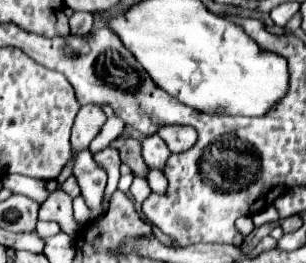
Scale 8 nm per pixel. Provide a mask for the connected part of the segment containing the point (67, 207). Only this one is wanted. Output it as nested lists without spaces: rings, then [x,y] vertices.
[[[62,189],[53,192],[39,208],[39,220],[55,220],[61,224],[61,230],[75,236],[79,226],[73,220],[73,199]]]

